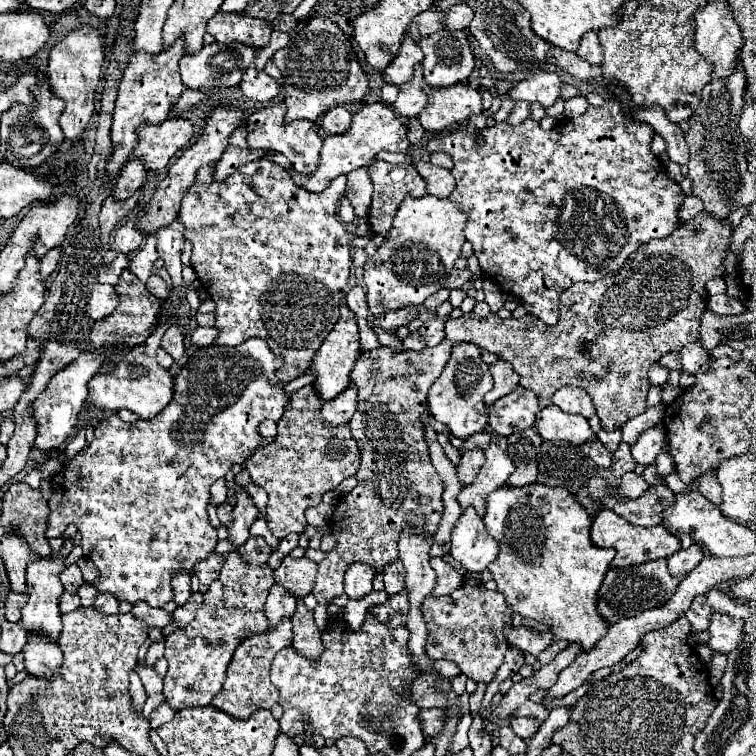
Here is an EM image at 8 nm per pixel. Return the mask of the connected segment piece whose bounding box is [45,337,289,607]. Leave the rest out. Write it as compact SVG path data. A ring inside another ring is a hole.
M251 337L245 343L237 345L237 347L219 347L219 345L207 345L201 347L181 369L181 373L175 377L175 399L171 399L171 403L159 413L155 415L155 419L139 419L135 423L125 423L121 421L117 415L111 415L109 419L105 419L101 425L95 427L95 437L91 441L91 445L81 451L77 457L73 457L71 461L65 463L63 471L57 473L53 477L53 495L49 499L49 507L51 507L51 515L49 515L49 527L47 527L47 539L61 535L61 531L67 525L75 525L83 539L81 539L81 547L83 547L83 555L87 559L91 559L95 563L95 567L99 569L99 581L97 581L97 589L101 593L111 593L115 595L115 599L119 601L127 601L131 605L135 605L137 601L145 601L151 607L163 607L167 601L173 599L173 587L171 587L171 577L175 575L175 571L185 571L185 573L193 573L195 565L203 559L207 559L217 545L217 531L211 527L209 523L209 515L207 515L207 503L209 503L209 487L225 477L227 471L231 471L233 463L245 463L251 453L261 445L263 437L259 435L259 423L263 419L273 419L279 421L287 409L289 403L289 395L285 393L283 385L277 381L275 371L283 365L283 359L279 355L273 355L273 351L267 347L267 343L259 337Z

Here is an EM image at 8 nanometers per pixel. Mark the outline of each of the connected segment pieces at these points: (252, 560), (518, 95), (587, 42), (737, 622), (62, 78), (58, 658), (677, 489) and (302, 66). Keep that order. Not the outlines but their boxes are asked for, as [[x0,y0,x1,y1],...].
[[237,537,271,567],[509,73,563,107],[577,31,603,65],[709,613,743,653],[47,25,105,141],[23,635,63,679],[663,473,687,493],[273,15,369,121]]

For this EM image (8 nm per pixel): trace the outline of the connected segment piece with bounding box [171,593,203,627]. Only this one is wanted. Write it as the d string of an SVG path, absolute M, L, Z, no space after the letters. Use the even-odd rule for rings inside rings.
M193 593L193 597L191 597L185 605L177 607L171 617L173 617L173 621L177 621L177 623L181 623L181 625L185 627L189 621L195 619L197 609L199 609L201 605L203 605L203 595L201 595L201 593Z

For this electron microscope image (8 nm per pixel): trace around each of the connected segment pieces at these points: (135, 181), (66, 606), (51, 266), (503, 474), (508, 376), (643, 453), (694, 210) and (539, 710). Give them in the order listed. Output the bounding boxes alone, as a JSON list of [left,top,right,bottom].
[[113,159,145,201],[59,593,81,613],[41,247,61,279],[459,443,515,517],[485,359,519,407],[631,425,665,465],[679,195,703,221],[512,700,549,725]]

